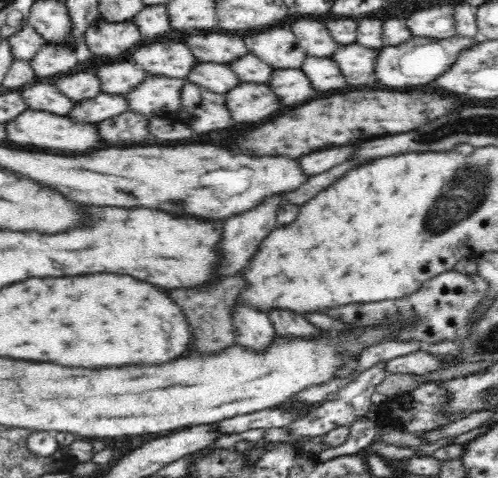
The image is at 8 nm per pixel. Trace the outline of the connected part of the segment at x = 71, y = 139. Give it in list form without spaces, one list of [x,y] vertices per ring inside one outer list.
[[[26,110],[20,114],[20,118],[12,120],[6,126],[8,138],[16,144],[28,144],[28,146],[38,146],[44,150],[60,150],[60,152],[90,152],[96,148],[102,148],[102,140],[98,136],[98,128],[92,124],[82,124],[82,122],[72,122],[68,116],[56,116],[40,110]]]

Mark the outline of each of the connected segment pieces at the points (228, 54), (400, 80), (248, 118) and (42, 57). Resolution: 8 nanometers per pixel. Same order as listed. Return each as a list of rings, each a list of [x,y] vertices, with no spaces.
[[[226,34],[190,36],[190,38],[186,38],[186,44],[192,48],[192,54],[200,62],[230,64],[232,60],[240,58],[242,54],[248,54],[245,42],[242,42],[238,36],[226,36]]]
[[[456,34],[446,40],[436,40],[436,38],[412,36],[400,46],[386,46],[380,50],[376,58],[376,78],[377,84],[384,84],[390,88],[404,88],[404,86],[420,86],[436,80],[439,76],[446,74],[448,69],[457,61],[463,50],[469,49],[476,42],[481,42],[482,38],[468,38]]]
[[[260,84],[236,86],[226,94],[226,104],[236,122],[264,122],[282,108],[272,88]]]
[[[64,43],[42,45],[31,60],[34,80],[64,76],[77,70],[75,48]]]

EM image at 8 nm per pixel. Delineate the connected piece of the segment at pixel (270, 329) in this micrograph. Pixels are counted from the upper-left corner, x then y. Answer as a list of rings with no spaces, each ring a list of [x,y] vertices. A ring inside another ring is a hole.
[[[234,304],[232,318],[236,342],[248,350],[266,350],[276,338],[274,326],[264,312],[258,312],[250,306]]]

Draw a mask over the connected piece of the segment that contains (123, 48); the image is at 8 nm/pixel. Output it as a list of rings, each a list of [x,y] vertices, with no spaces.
[[[99,17],[84,33],[85,43],[94,56],[122,56],[142,44],[142,36],[133,21],[108,23]]]

